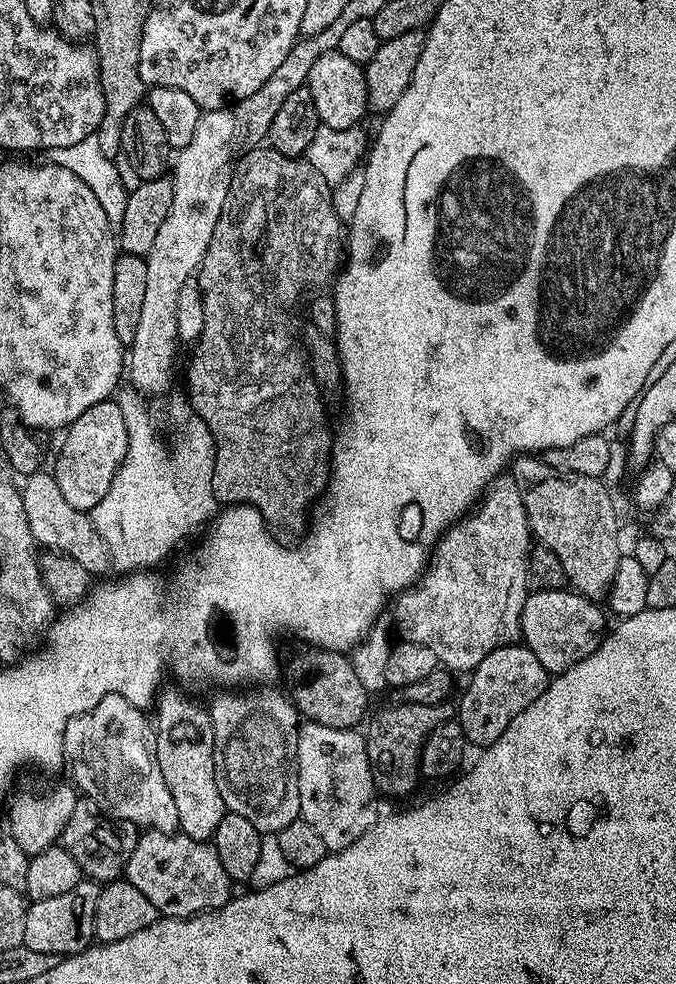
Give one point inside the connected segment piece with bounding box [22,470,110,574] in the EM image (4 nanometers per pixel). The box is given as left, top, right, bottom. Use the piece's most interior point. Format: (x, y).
(57, 527)

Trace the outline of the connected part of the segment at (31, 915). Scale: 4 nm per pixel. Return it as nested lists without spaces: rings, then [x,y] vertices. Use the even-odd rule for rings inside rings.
[[[81,879],[80,885],[70,894],[59,895],[58,898],[32,900],[28,904],[26,914],[26,930],[23,947],[38,950],[38,954],[50,954],[67,958],[93,947],[96,940],[96,907],[100,897],[101,885],[87,879]]]

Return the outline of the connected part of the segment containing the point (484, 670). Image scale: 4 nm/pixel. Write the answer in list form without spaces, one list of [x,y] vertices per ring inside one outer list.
[[[523,643],[507,644],[505,648],[486,654],[486,658],[482,658],[482,662],[478,662],[478,666],[473,668],[467,677],[468,685],[465,686],[464,697],[460,700],[458,719],[464,731],[465,741],[469,745],[477,744],[477,749],[480,750],[486,750],[491,744],[498,742],[498,738],[502,738],[510,722],[514,722],[514,718],[518,718],[518,714],[522,714],[526,706],[534,703],[548,689],[549,679],[550,673],[542,666],[542,662],[538,662],[538,658],[534,658],[532,651],[524,647]]]

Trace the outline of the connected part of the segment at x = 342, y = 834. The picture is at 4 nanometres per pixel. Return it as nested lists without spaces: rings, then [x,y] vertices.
[[[312,724],[312,752],[298,754],[298,794],[300,814],[322,837],[322,842],[333,852],[350,847],[358,838],[367,836],[381,815],[376,805],[378,793],[370,770],[368,742],[356,730],[341,730]]]

